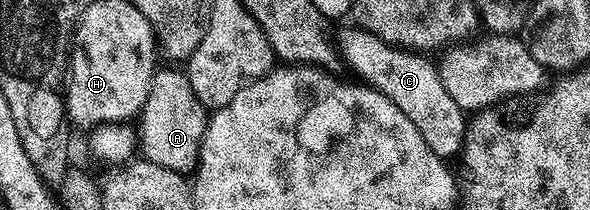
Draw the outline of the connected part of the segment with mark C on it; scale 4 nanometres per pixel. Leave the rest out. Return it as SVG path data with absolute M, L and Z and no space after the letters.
M357 26L342 28L336 36L336 52L361 83L376 89L384 98L396 102L403 114L411 120L412 126L420 130L420 138L428 142L428 146L437 156L451 158L461 153L462 139L466 136L468 123L467 113L462 111L448 90L444 90L444 82L440 82L435 61L419 54L414 50L397 47L393 44L385 44L382 39L373 32L366 32Z

